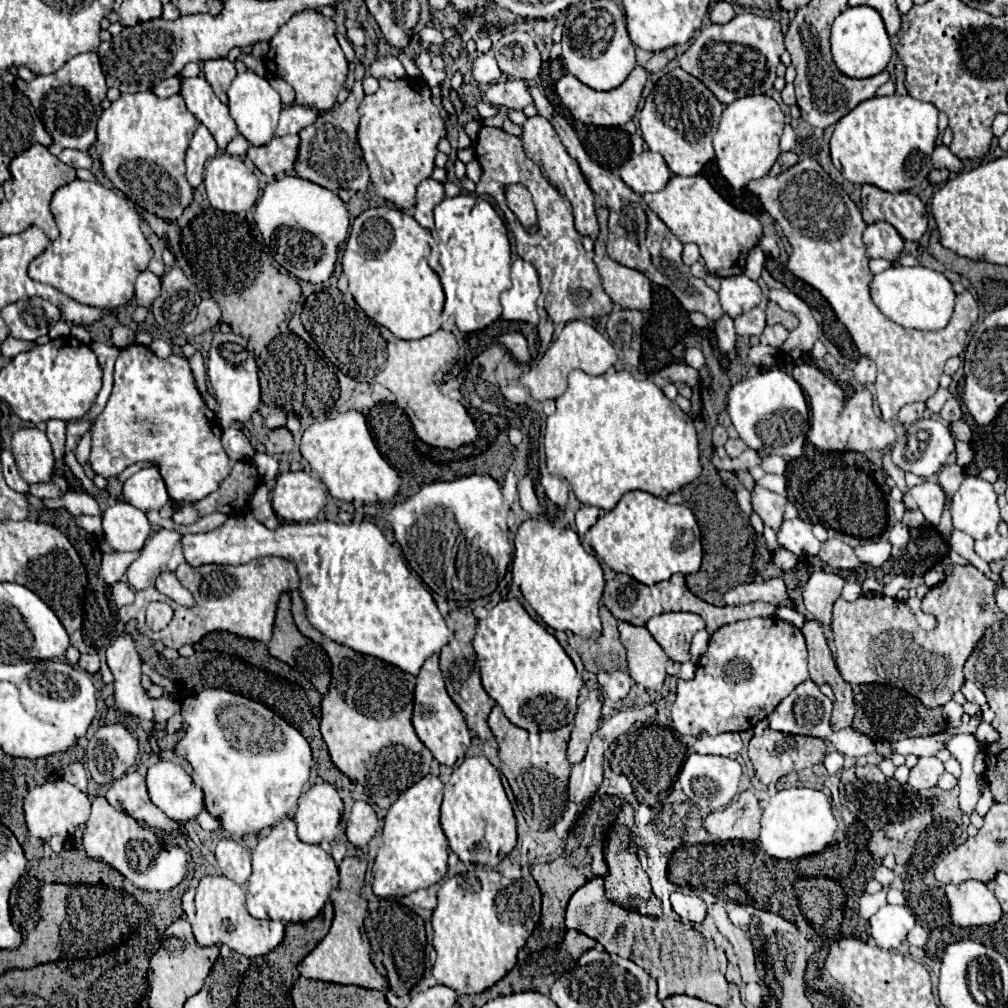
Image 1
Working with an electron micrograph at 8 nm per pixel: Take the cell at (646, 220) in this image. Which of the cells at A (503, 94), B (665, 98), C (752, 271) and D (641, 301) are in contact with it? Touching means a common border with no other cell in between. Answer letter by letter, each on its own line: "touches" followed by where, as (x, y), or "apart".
A: touches (529, 93)
B: apart
C: apart
D: touches (615, 260)

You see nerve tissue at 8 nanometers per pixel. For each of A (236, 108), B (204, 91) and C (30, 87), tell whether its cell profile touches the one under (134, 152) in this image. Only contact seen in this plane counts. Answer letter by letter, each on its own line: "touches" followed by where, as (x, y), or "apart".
A: apart
B: touches (189, 109)
C: touches (96, 130)

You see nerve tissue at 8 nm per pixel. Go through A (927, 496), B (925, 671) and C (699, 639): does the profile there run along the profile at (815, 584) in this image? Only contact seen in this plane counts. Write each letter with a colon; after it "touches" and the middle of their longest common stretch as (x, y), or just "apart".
A: apart
B: touches (832, 610)
C: apart

